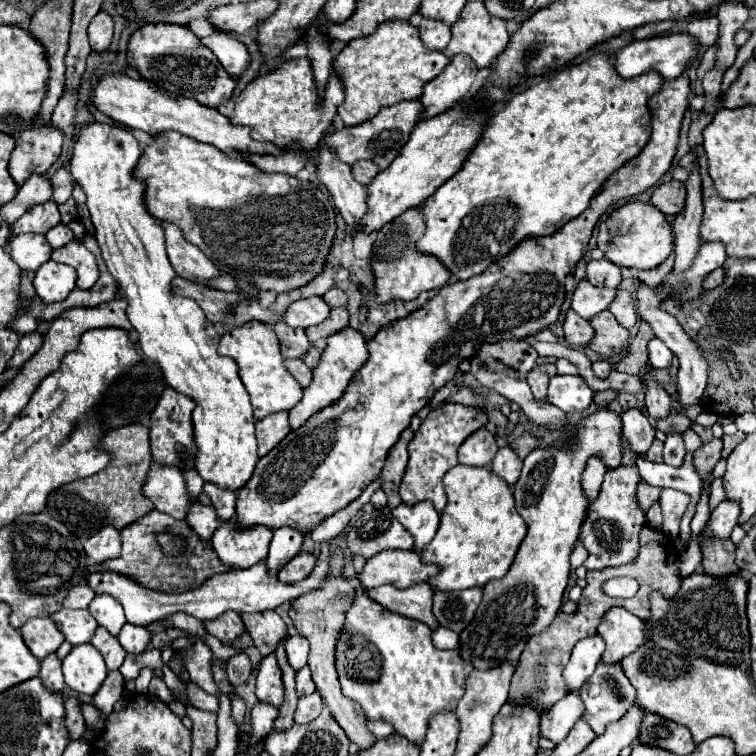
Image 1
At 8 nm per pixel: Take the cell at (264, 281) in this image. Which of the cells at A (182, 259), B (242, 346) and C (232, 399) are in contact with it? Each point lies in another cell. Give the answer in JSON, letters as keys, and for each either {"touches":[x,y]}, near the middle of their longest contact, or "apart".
{"A":{"touches":[191,242]},"B":"apart","C":{"touches":[145,190]}}

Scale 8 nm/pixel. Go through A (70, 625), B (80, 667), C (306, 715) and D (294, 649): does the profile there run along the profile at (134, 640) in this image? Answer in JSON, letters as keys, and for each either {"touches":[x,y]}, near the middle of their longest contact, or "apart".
{"A":"apart","B":"apart","C":"apart","D":"apart"}

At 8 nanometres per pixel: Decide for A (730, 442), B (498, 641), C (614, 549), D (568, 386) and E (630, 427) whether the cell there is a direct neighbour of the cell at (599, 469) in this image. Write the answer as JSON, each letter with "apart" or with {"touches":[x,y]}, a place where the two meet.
{"A":"apart","B":{"touches":[583,470]},"C":{"touches":[600,488]},"D":"apart","E":"apart"}

